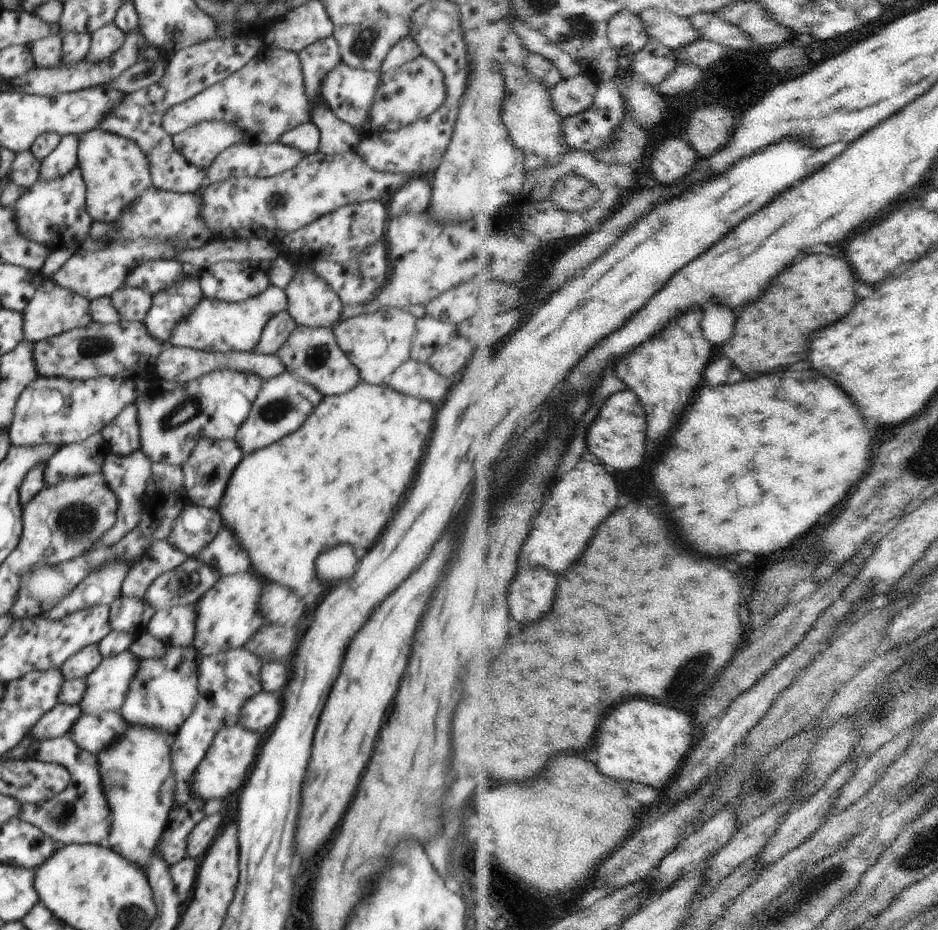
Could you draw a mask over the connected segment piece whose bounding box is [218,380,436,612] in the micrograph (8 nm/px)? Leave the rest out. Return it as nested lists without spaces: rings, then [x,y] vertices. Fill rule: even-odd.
[[[364,380],[350,392],[345,392],[341,395],[326,395],[320,404],[316,406],[314,412],[306,419],[306,422],[302,424],[302,430],[296,430],[294,434],[290,436],[284,436],[282,440],[270,444],[270,446],[260,448],[252,454],[248,454],[246,458],[238,463],[235,470],[230,476],[230,482],[228,482],[228,488],[226,488],[226,496],[224,496],[224,506],[220,502],[220,516],[224,512],[224,524],[230,526],[236,536],[240,538],[242,546],[248,548],[250,556],[252,556],[252,566],[256,572],[260,572],[260,576],[272,580],[272,582],[280,582],[288,588],[292,588],[298,596],[302,596],[302,600],[306,602],[308,610],[312,612],[314,608],[318,608],[320,600],[322,600],[322,592],[324,588],[328,586],[326,582],[320,582],[318,576],[316,576],[316,560],[320,556],[320,552],[326,552],[338,544],[350,544],[356,552],[364,554],[366,550],[370,550],[374,546],[374,542],[378,540],[378,536],[382,534],[382,530],[386,528],[388,520],[392,520],[394,516],[394,510],[400,506],[400,502],[404,500],[414,476],[416,476],[416,470],[418,470],[418,464],[422,460],[422,454],[424,454],[424,448],[426,448],[426,442],[428,442],[428,436],[432,432],[432,424],[434,424],[434,416],[436,416],[436,408],[428,402],[428,400],[420,400],[420,398],[412,398],[412,396],[404,396],[388,386],[384,386],[385,383],[378,385],[372,385],[366,383]]]

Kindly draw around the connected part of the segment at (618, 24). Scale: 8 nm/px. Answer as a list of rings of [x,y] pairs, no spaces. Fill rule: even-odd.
[[[620,11],[608,26],[612,46],[618,50],[620,56],[637,55],[644,50],[652,38],[648,28],[639,14],[630,11]]]

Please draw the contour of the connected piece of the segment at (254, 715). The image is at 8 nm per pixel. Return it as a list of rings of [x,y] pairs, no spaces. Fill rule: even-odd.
[[[260,692],[244,704],[244,712],[240,716],[240,724],[246,728],[252,728],[256,732],[268,732],[276,720],[280,718],[282,702],[280,702],[280,692],[270,694],[270,692]]]

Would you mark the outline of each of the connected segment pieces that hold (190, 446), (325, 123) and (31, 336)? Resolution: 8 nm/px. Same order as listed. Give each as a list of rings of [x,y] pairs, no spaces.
[[[216,370],[183,383],[152,381],[135,403],[142,452],[152,463],[182,466],[200,440],[233,440],[262,384],[264,380],[252,372],[232,370]]]
[[[317,101],[310,106],[310,121],[320,130],[319,152],[322,154],[344,154],[358,146],[360,136],[353,126],[340,120],[326,103]]]
[[[46,279],[36,288],[34,296],[28,300],[21,315],[23,318],[23,340],[32,343],[48,340],[51,336],[68,332],[74,328],[88,326],[92,321],[90,300],[86,300],[84,296],[78,296],[66,288],[60,288]]]

